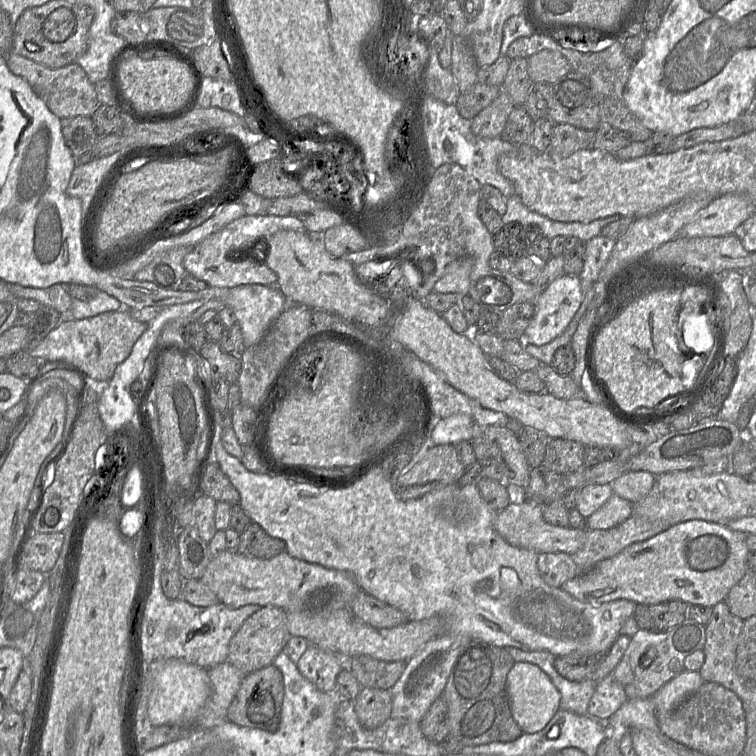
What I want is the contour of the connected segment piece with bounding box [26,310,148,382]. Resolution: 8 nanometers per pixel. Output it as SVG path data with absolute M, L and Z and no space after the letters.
M129 310L106 312L84 319L67 319L44 338L34 339L26 351L38 360L65 362L85 372L87 378L107 382L116 368L130 355L148 325L134 318Z

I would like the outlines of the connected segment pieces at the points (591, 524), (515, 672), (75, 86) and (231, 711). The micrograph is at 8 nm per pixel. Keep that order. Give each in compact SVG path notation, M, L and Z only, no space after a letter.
M612 494L603 506L586 518L586 527L595 530L613 528L631 516L632 506L629 501Z
M515 662L507 675L506 685L513 718L524 733L541 731L560 709L559 691L548 675L535 664Z
M14 52L8 54L6 63L13 74L24 78L32 86L51 112L60 119L76 116L91 117L100 106L95 84L89 80L77 63L61 68L49 68Z
M268 665L247 674L227 711L227 719L249 728L274 732L280 723L280 713L284 698L284 680L281 671L274 665Z

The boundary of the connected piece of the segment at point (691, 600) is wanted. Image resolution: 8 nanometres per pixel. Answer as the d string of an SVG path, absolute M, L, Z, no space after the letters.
M703 520L670 525L657 535L600 561L586 573L566 581L561 588L575 599L592 605L614 600L630 600L637 605L677 600L687 605L713 607L725 599L748 570L745 535Z

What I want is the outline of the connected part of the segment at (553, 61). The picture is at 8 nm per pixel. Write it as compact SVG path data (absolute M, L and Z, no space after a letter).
M543 49L527 58L528 75L532 82L554 84L572 72L572 67L559 52Z

